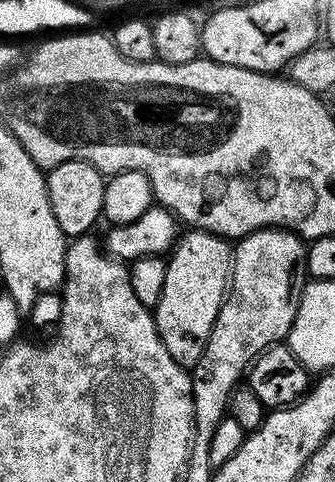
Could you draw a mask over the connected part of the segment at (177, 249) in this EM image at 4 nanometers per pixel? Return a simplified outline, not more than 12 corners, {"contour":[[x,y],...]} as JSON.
{"contour":[[175,240],[152,312],[176,363],[204,355],[226,300],[232,245]]}

